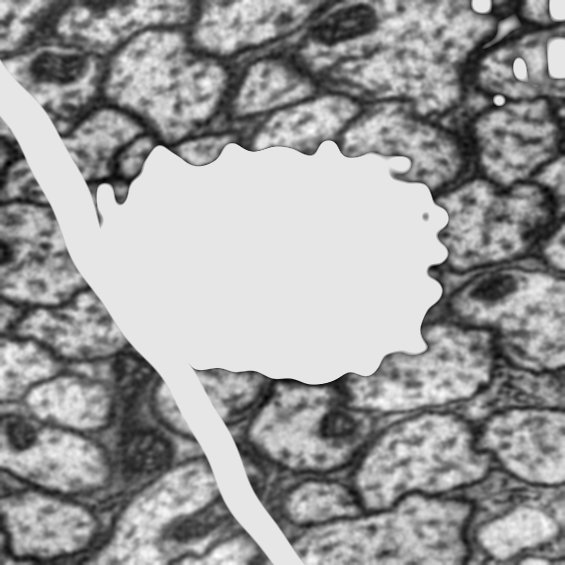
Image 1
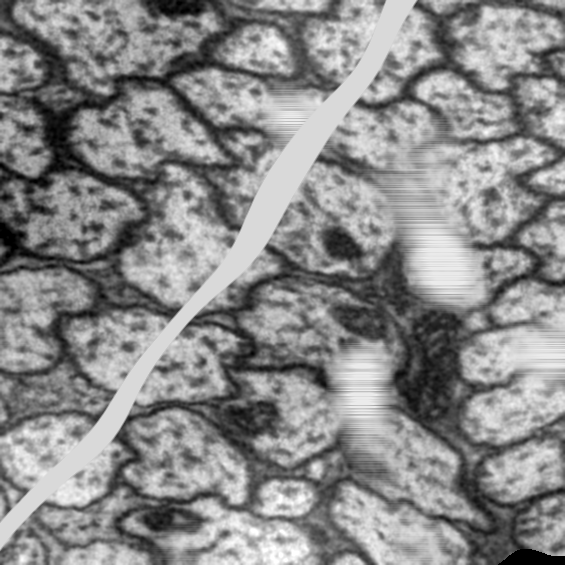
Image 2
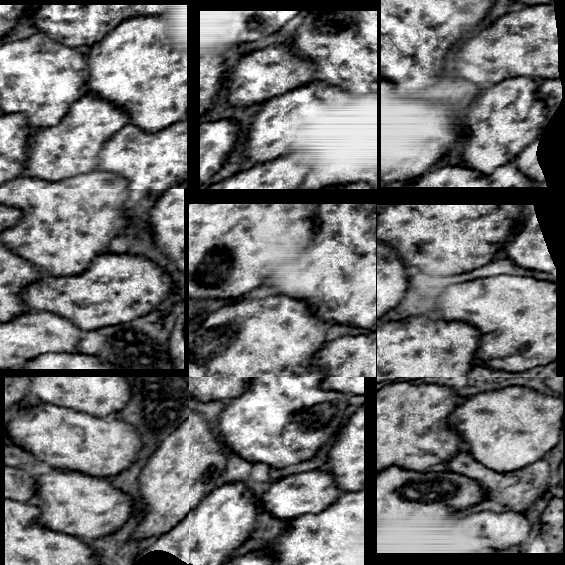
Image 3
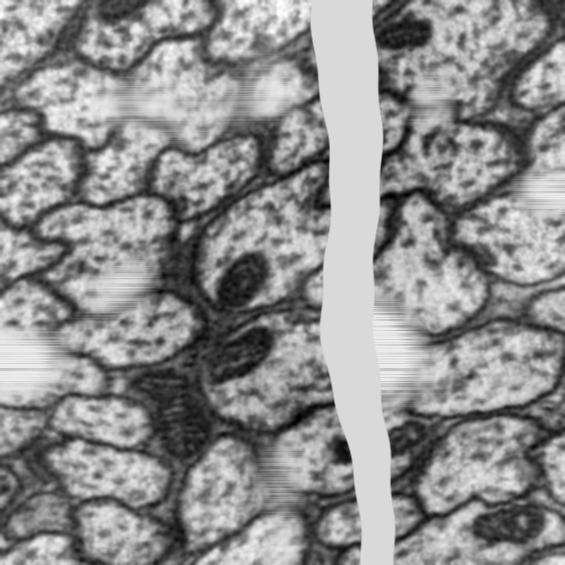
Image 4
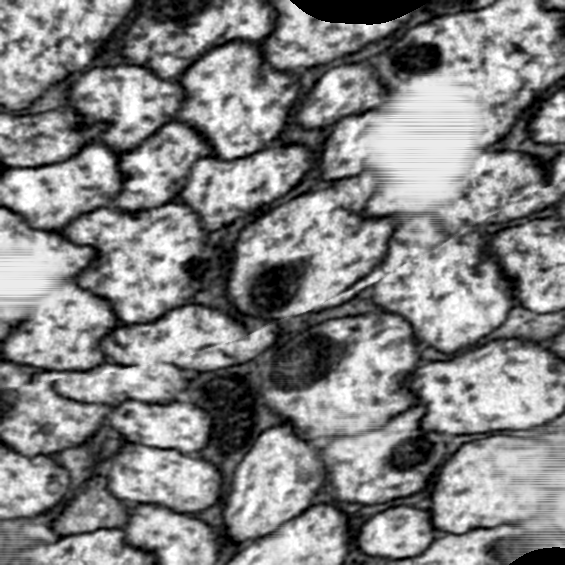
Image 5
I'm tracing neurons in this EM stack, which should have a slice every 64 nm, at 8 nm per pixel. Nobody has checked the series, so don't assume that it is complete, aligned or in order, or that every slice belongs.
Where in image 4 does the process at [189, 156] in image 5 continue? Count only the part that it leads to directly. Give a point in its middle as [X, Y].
[122, 170]

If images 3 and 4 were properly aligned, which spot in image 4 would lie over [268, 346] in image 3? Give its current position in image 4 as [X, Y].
[285, 360]

